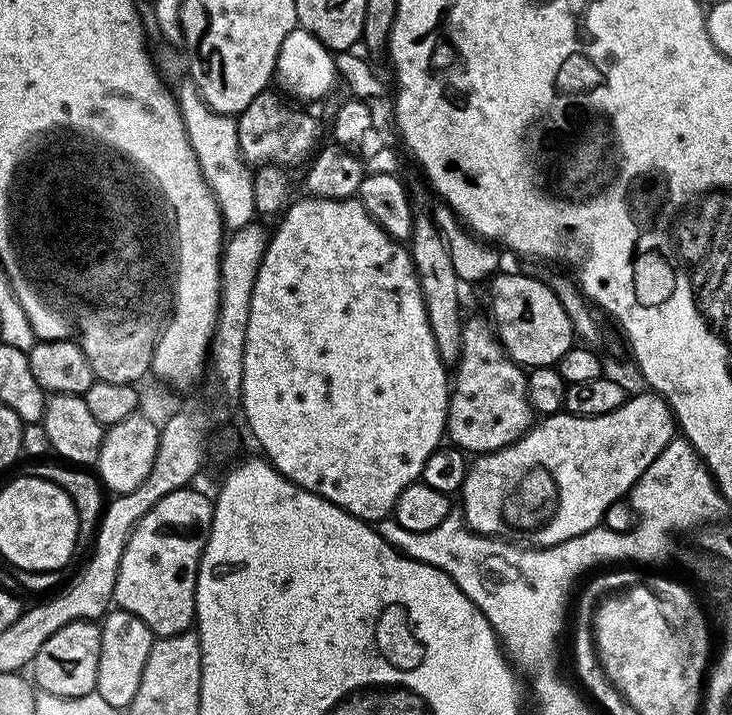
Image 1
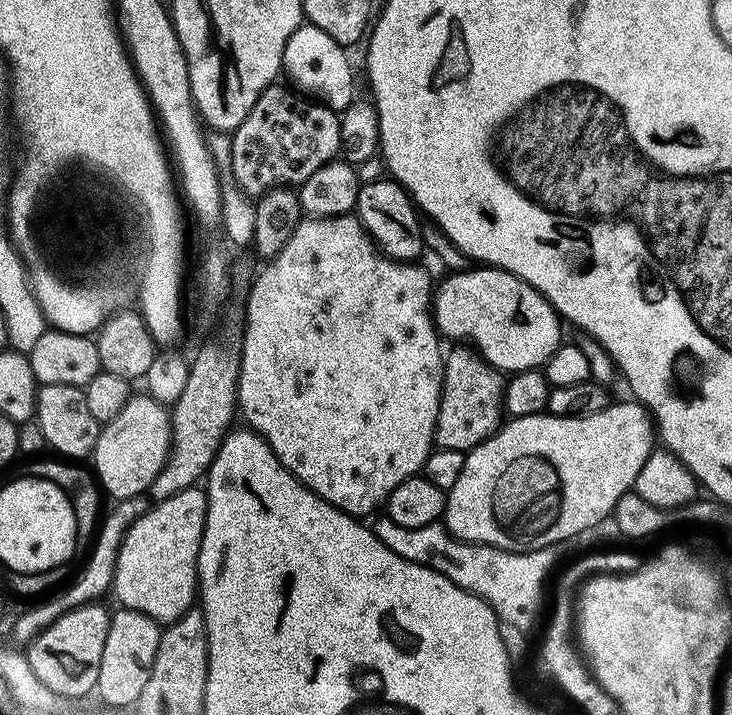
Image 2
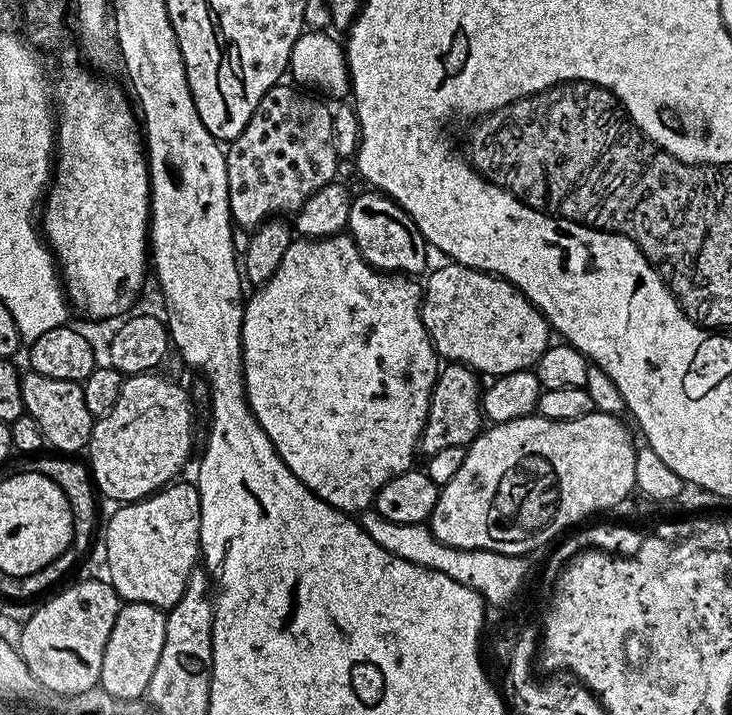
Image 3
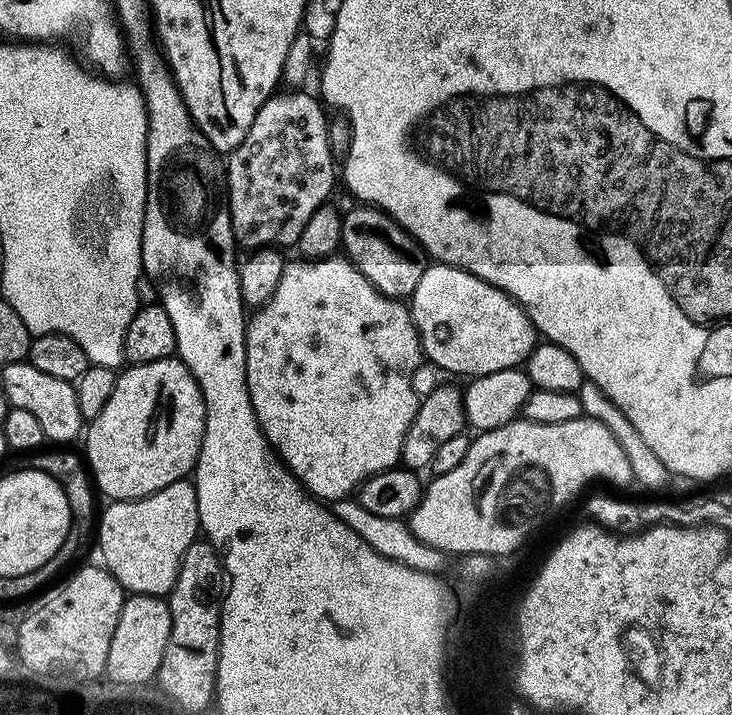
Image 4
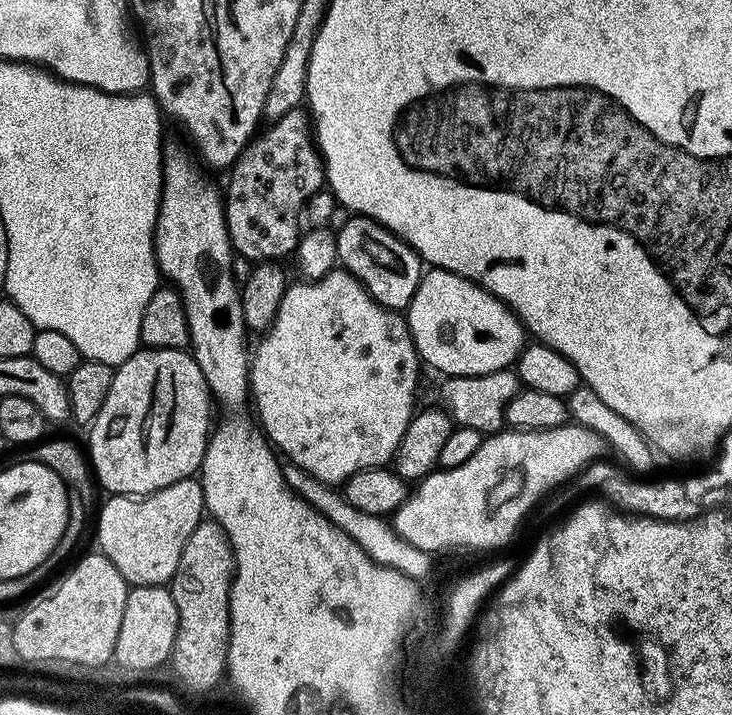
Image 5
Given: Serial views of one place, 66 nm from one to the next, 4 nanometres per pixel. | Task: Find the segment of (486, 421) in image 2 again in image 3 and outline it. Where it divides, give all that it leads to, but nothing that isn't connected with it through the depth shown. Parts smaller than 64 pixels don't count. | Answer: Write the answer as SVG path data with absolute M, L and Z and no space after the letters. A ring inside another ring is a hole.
M448 362L439 369L436 385L432 387L428 420L424 424L424 433L420 435L419 451L425 457L438 454L438 450L446 450L446 446L464 448L480 435L486 424L480 380L481 377L464 364Z

